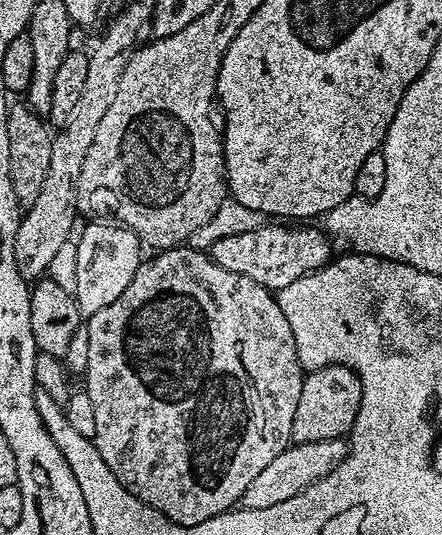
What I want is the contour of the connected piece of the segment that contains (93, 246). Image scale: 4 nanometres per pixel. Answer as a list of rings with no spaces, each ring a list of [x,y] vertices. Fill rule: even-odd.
[[[90,222],[80,237],[78,234],[76,240],[78,247],[77,279],[73,292],[80,312],[87,317],[119,298],[121,292],[125,291],[125,287],[132,282],[133,275],[143,262],[142,244],[132,231],[115,225],[109,227],[103,224],[107,223]]]

